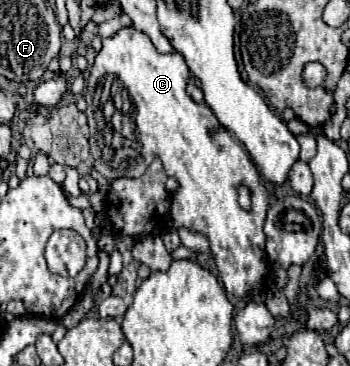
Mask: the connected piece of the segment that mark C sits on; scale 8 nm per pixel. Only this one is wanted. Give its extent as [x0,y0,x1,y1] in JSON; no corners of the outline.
[86,27,272,297]

